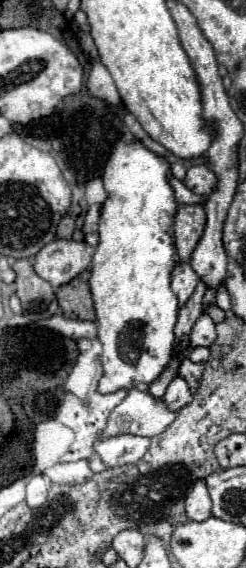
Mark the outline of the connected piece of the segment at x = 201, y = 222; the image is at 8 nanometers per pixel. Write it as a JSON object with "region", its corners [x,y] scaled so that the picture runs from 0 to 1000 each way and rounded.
{"region":[[[732,361],[707,382],[707,421],[724,452],[740,463],[772,460],[772,449],[813,424],[837,400],[837,375],[821,361]]]}

